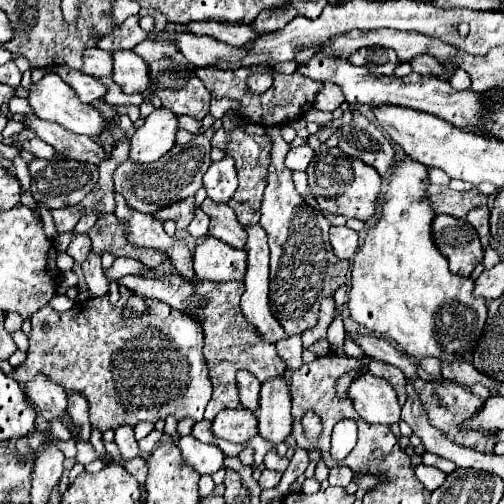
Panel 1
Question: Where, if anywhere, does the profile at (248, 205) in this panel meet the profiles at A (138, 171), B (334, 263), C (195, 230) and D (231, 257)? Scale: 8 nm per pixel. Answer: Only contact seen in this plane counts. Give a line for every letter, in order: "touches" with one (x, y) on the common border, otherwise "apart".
A: touches (212, 138)
B: touches (267, 175)
C: apart
D: apart

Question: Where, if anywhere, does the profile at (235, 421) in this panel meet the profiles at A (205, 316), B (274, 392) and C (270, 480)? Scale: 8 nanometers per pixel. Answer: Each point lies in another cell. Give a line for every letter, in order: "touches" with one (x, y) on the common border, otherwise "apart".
A: touches (224, 409)
B: touches (257, 422)
C: apart

